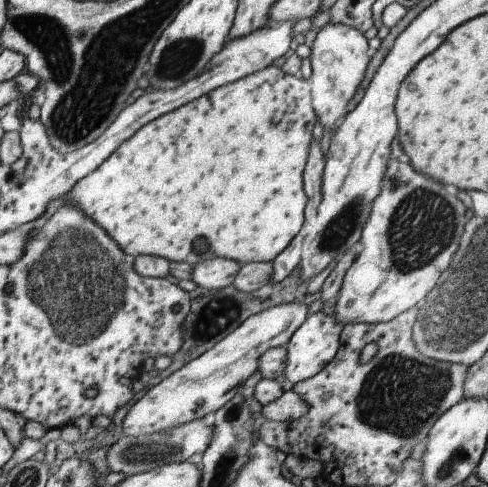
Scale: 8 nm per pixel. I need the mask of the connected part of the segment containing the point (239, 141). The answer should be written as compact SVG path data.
M267 66L233 83L218 87L198 99L194 99L172 112L159 116L138 129L133 137L124 141L93 173L79 180L68 191L71 201L94 224L103 230L117 247L132 258L137 256L157 256L170 262L196 263L213 258L234 261L238 266L250 262L272 262L299 235L304 227L303 210L306 197L302 190L302 173L311 141L311 132L317 116L311 107L309 79L284 74L278 67Z

